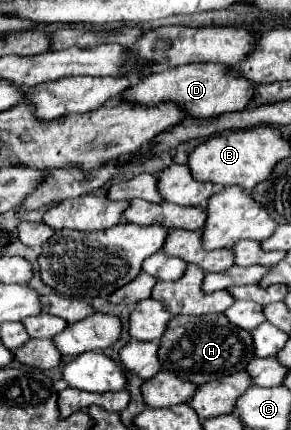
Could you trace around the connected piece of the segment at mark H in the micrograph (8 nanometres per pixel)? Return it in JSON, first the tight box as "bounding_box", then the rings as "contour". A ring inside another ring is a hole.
{"bounding_box":[160,313,254,385],"contour":[[[224,313],[202,317],[176,315],[162,335],[160,361],[164,371],[178,373],[196,385],[202,385],[236,371],[244,371],[246,365],[254,359],[254,343],[250,337],[250,331],[232,325]]]}

